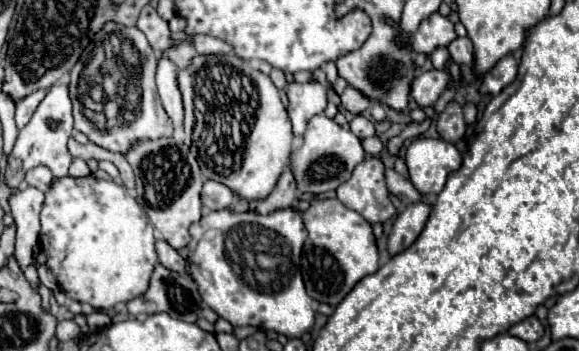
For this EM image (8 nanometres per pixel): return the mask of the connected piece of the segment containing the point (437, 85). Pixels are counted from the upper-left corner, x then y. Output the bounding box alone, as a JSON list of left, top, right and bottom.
[411,70,449,108]

